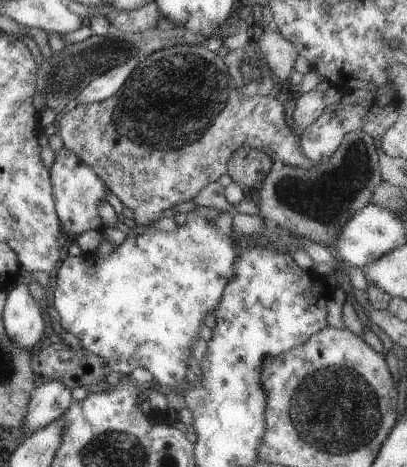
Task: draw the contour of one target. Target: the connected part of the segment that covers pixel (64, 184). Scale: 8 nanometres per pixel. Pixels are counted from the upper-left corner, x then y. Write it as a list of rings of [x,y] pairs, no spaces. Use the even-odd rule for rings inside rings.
[[[63,146],[54,151],[54,159],[48,173],[55,212],[68,243],[86,230],[99,231],[104,227],[97,213],[97,205],[105,200],[105,190],[108,188],[104,180],[97,176],[88,164]]]

